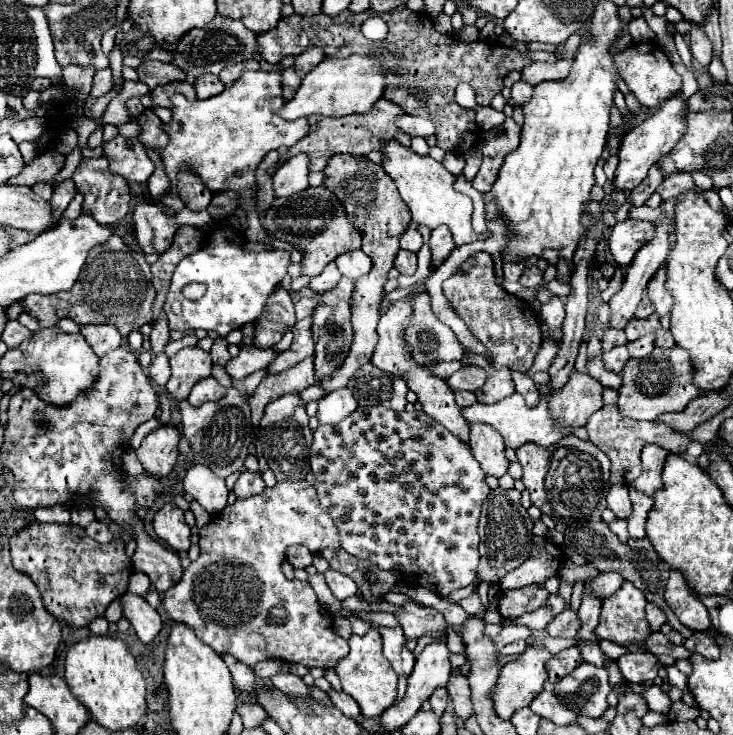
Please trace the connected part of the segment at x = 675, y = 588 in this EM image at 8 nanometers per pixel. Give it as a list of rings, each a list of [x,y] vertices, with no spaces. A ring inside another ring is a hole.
[[[670,570],[670,578],[664,592],[666,604],[678,616],[678,620],[690,630],[710,630],[712,622],[706,606],[690,592],[686,578],[680,570]]]

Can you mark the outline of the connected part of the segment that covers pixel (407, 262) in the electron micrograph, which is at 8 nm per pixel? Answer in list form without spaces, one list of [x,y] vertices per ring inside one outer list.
[[[400,250],[400,252],[396,254],[394,268],[396,268],[400,274],[412,276],[412,274],[416,272],[416,254],[412,254],[412,252],[406,252],[406,250]]]

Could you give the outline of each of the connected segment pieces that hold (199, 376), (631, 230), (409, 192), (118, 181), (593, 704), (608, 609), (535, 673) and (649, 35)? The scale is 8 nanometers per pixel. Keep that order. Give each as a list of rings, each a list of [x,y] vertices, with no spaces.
[[[182,348],[170,358],[172,376],[166,384],[166,390],[176,400],[182,400],[190,394],[192,386],[212,374],[212,358],[208,352],[196,348]]]
[[[638,220],[618,222],[608,240],[610,252],[616,260],[616,264],[622,268],[628,266],[632,262],[634,254],[638,252],[638,248],[642,248],[642,244],[650,242],[652,236],[654,236],[652,222],[638,222]]]
[[[390,142],[384,148],[382,166],[388,172],[388,176],[394,180],[394,184],[398,186],[402,200],[406,202],[406,206],[412,212],[414,224],[424,224],[430,230],[440,224],[446,224],[452,232],[456,246],[462,246],[462,244],[468,244],[474,240],[486,240],[490,236],[488,230],[484,234],[476,234],[472,230],[472,226],[470,226],[472,200],[470,200],[470,196],[466,196],[454,188],[456,178],[444,168],[444,164],[432,160],[430,156],[420,156],[420,154],[412,152],[410,148],[400,146],[398,142]]]
[[[100,156],[100,158],[82,158],[82,162],[76,168],[72,180],[74,180],[78,192],[82,192],[82,196],[84,196],[82,212],[90,212],[102,224],[116,224],[118,220],[122,220],[128,214],[130,198],[132,196],[130,196],[128,182],[122,176],[112,174],[108,170],[108,166],[110,166],[110,160],[106,156]]]
[[[582,662],[554,686],[554,692],[566,700],[568,708],[590,718],[600,718],[606,712],[606,696],[610,690],[612,686],[606,668],[598,668],[588,662]]]
[[[626,582],[618,594],[612,594],[608,596],[606,600],[602,600],[602,612],[600,612],[600,622],[598,626],[594,628],[594,634],[598,638],[606,638],[614,644],[622,644],[624,648],[628,648],[630,652],[648,652],[646,648],[646,638],[652,634],[652,628],[646,620],[646,612],[644,612],[644,606],[646,606],[646,596],[630,582]]]
[[[528,646],[524,654],[502,668],[492,694],[498,716],[510,718],[516,710],[530,706],[530,700],[544,690],[544,682],[548,678],[546,664],[550,658],[552,652],[546,648]]]
[[[634,18],[628,24],[628,32],[630,32],[634,42],[652,42],[652,40],[656,40],[656,34],[650,30],[650,26],[646,24],[644,18]]]

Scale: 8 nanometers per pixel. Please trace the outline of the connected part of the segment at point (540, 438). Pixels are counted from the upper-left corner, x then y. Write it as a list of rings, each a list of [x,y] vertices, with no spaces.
[[[514,392],[512,396],[508,396],[508,398],[504,398],[496,404],[474,404],[470,408],[464,408],[462,416],[468,422],[482,422],[482,424],[494,426],[502,434],[504,444],[508,448],[514,448],[514,450],[520,448],[526,442],[534,442],[534,444],[540,444],[540,446],[550,446],[550,444],[558,442],[560,438],[564,438],[564,428],[558,426],[558,422],[554,420],[548,402],[542,398],[538,406],[530,408],[530,406],[526,406],[524,396],[518,394],[518,392]]]

